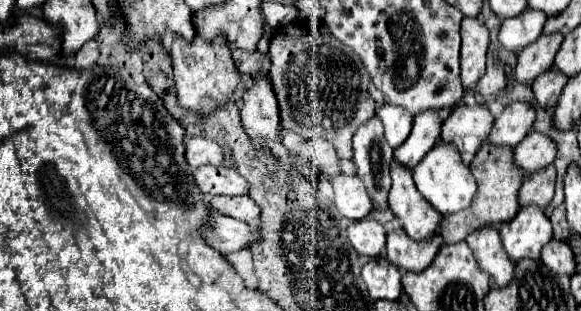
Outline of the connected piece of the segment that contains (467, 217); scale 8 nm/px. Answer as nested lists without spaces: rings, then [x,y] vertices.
[[[487,144],[479,148],[475,160],[471,162],[471,172],[477,180],[477,194],[473,196],[473,202],[467,210],[457,212],[455,216],[443,216],[439,228],[441,228],[441,238],[445,244],[461,242],[475,230],[481,230],[487,226],[499,226],[501,222],[509,222],[515,218],[515,214],[519,212],[517,190],[521,186],[523,174],[511,168],[511,160],[513,160],[513,152],[509,148],[487,148]]]

